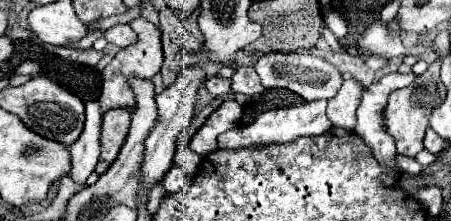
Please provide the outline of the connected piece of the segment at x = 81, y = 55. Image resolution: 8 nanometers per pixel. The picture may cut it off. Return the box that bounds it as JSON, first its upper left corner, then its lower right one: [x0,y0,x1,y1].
[56,48,104,66]

